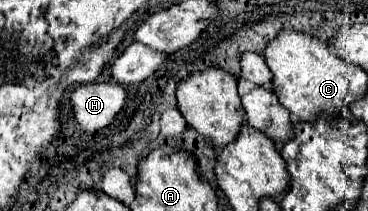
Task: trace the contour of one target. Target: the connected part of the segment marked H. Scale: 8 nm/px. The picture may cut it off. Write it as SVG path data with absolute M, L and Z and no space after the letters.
M116 83L78 85L70 95L76 127L82 131L98 131L106 127L122 109L124 97L124 89Z

